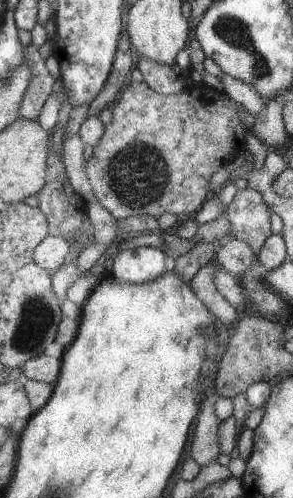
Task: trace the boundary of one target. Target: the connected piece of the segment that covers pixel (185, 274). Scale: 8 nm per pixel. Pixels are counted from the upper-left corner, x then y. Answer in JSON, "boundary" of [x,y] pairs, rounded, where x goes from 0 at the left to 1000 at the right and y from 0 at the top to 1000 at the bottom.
{"boundary":[[[662,486],[638,508],[587,524],[587,536],[604,544],[604,552],[618,552],[618,560],[631,560],[631,568],[645,568],[700,532],[720,528],[720,520],[737,516],[741,506],[737,490]]]}

